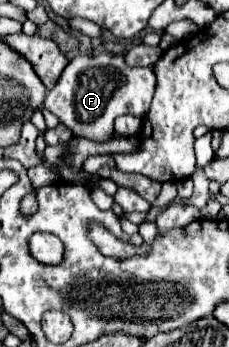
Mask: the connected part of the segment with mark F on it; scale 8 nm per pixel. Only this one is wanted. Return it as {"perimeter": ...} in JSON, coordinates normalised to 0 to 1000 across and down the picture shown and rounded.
{"perimeter":[[[341,156],[297,179],[253,236],[218,265],[201,265],[192,311],[218,317],[253,346],[306,369],[332,392],[463,409],[498,380],[498,340],[524,329],[638,334],[664,277],[672,277],[681,219],[664,196],[568,196],[541,179],[541,156],[428,156],[376,161]]]}

